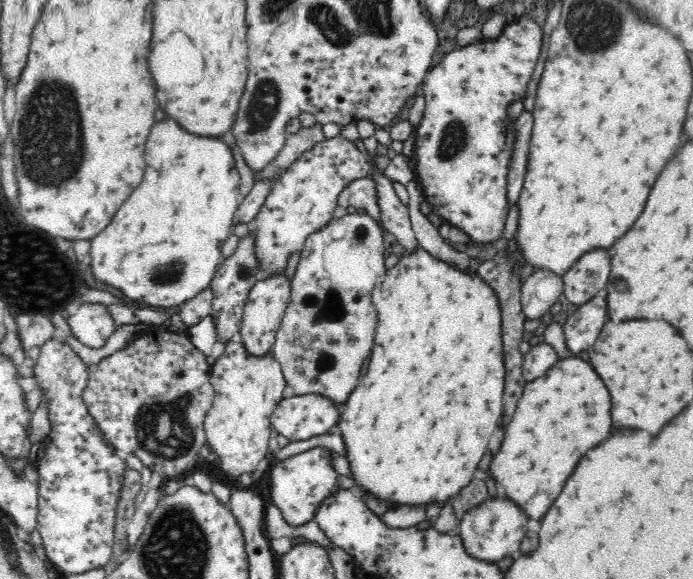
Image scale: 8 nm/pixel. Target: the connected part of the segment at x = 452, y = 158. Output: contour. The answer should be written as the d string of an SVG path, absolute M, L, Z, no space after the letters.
M522 15L507 24L498 38L483 38L446 53L442 62L427 72L422 84L425 110L415 129L415 178L422 185L423 197L432 211L480 244L493 243L504 232L510 206L507 178L515 144L515 122L508 116L508 111L511 102L523 100L525 96L540 56L541 43L542 28L533 18Z

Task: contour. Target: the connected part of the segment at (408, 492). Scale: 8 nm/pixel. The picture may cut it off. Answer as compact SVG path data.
M418 246L416 252L403 256L394 268L387 270L385 279L371 294L372 302L377 310L378 326L376 326L376 342L368 360L366 376L362 376L362 388L354 390L348 398L344 410L340 412L337 425L341 430L342 444L346 449L345 457L348 459L351 470L351 478L356 482L353 487L363 499L363 495L372 494L374 498L380 498L390 504L410 504L410 506L430 506L434 502L446 504L454 494L458 494L472 478L474 472L486 454L488 440L492 432L498 426L498 420L502 416L502 390L504 390L504 358L502 358L502 338L500 338L500 326L502 326L501 310L496 293L479 276L478 272L471 270L460 271L448 265L446 260L432 256L432 253Z

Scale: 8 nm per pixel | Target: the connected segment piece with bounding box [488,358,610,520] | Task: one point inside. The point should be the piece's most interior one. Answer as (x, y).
(564, 413)

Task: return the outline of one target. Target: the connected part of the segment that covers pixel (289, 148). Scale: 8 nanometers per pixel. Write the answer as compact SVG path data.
M316 123L312 128L302 126L296 134L288 134L282 146L282 150L278 152L275 160L262 172L253 174L254 180L264 180L264 178L278 178L278 176L286 171L304 152L311 150L315 145L325 140L322 124Z

